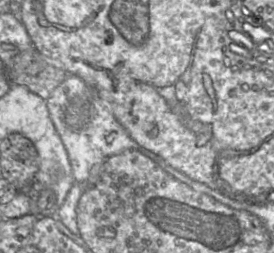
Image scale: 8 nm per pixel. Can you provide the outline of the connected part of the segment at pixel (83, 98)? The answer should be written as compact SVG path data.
M68 74L53 90L46 104L52 123L68 154L75 181L56 216L73 234L80 237L76 207L92 167L124 150L140 152L140 148L143 147L130 137L98 93L76 75Z

